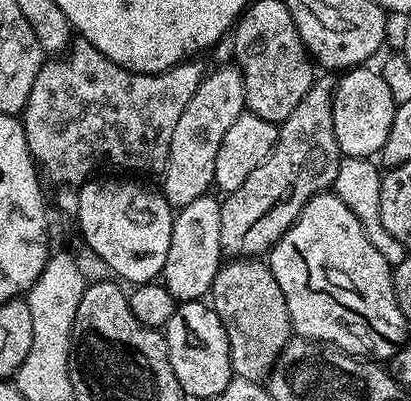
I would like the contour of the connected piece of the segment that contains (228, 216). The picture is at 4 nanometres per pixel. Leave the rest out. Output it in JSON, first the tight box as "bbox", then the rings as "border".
{"bbox":[220,76,340,259],"border":[[[319,76],[310,86],[304,99],[300,99],[300,103],[292,107],[292,115],[285,117],[278,125],[278,138],[272,151],[264,159],[264,163],[260,163],[260,167],[256,167],[256,171],[252,171],[252,175],[244,179],[241,187],[236,187],[236,191],[227,193],[221,198],[220,243],[222,252],[227,258],[254,259],[265,254],[281,239],[284,231],[292,227],[292,223],[296,221],[305,205],[318,193],[327,192],[333,186],[340,160],[336,135],[332,131],[332,103],[336,81],[333,76],[322,76]]]}

